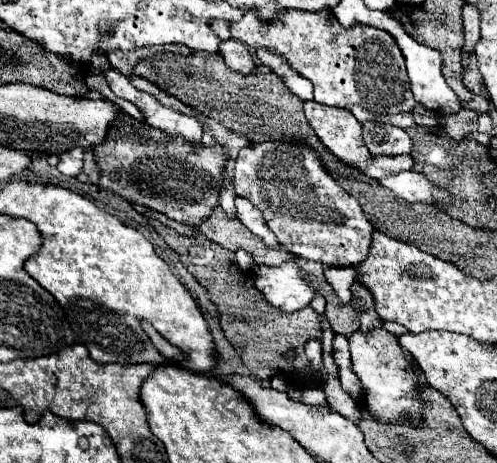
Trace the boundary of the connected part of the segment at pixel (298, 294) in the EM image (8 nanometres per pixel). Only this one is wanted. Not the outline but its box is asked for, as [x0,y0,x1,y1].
[253,261,317,313]

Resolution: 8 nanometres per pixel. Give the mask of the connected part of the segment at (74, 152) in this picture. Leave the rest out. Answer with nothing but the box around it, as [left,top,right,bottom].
[57,147,83,177]

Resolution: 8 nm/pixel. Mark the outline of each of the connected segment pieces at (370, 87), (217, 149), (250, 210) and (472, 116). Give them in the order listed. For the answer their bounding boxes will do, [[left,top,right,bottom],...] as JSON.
[[229,9,415,115],[93,113,229,227],[235,196,277,247],[441,107,477,141]]

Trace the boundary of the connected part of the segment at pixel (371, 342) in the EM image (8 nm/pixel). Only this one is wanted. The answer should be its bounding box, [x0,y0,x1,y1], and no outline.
[349,329,423,423]

